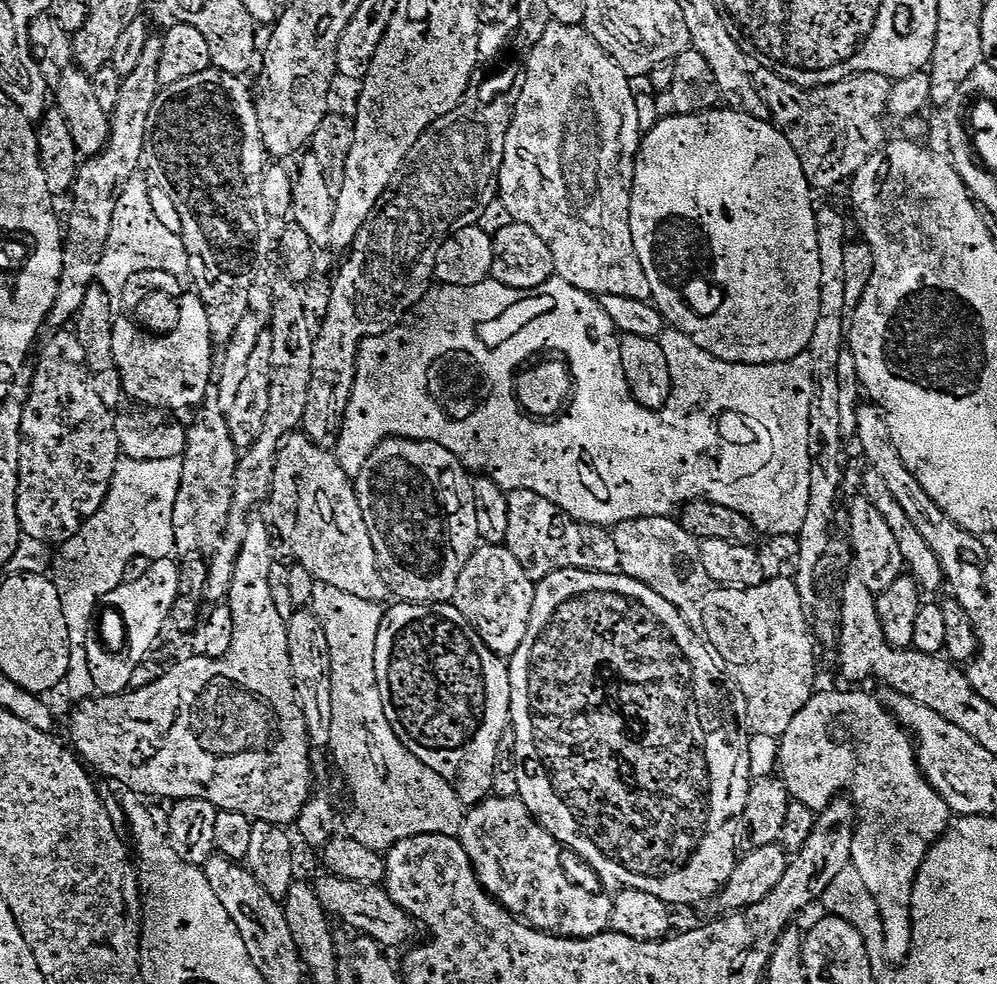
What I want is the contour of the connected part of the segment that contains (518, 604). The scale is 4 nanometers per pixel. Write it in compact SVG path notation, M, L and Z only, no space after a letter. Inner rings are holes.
M487 544L477 548L470 562L466 562L466 570L462 570L458 578L454 603L493 654L510 658L518 646L522 646L522 638L526 638L536 584L526 574L526 570L522 570L518 558L514 558L509 548Z

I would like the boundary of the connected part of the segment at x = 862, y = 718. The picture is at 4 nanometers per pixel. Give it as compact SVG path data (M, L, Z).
M817 691L798 710L794 722L790 722L790 730L786 730L784 736L779 737L780 744L780 772L784 785L788 787L788 795L793 801L796 800L804 808L809 808L812 814L819 814L827 804L837 799L841 794L847 793L853 804L856 806L856 833L852 839L852 859L850 866L866 882L866 890L874 898L876 909L882 922L882 934L884 935L884 959L893 966L903 965L912 952L912 895L914 894L914 882L918 878L918 870L922 862L928 856L928 851L936 844L936 841L943 837L950 827L950 821L954 813L948 808L947 802L930 786L930 782L925 778L924 771L916 760L916 745L911 736L901 724L896 721L896 717L880 703L875 695L867 696L864 692L820 692Z

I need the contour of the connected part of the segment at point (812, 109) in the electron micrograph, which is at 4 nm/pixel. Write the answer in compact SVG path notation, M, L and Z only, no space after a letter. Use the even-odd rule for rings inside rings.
M757 67L752 81L772 115L771 123L790 142L809 185L813 189L832 188L851 181L856 171L886 143L884 120L893 81L882 74L859 72L842 82L821 88L800 88L774 70Z

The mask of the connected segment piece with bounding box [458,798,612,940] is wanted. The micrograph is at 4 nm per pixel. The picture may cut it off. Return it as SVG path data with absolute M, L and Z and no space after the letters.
M489 798L469 807L458 837L461 846L470 858L476 877L479 878L481 886L488 891L488 895L497 900L513 916L542 932L550 932L553 936L567 936L570 940L585 940L609 931L612 922L612 896L608 894L584 896L582 889L572 888L563 866L560 865L562 845L529 814L527 806L519 798L496 799Z

